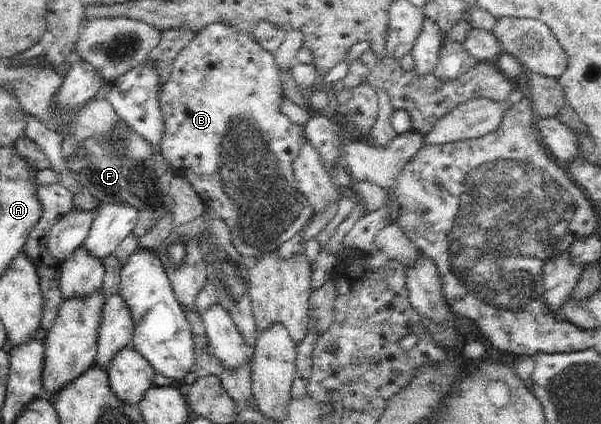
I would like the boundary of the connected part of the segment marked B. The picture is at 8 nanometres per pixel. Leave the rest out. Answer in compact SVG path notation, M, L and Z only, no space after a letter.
M210 23L205 29L195 37L178 53L172 63L170 76L166 82L162 83L162 93L158 94L158 100L164 120L164 135L162 135L162 147L158 152L170 162L170 167L175 175L186 178L191 182L193 190L199 194L201 200L205 202L208 209L216 212L228 225L231 233L231 240L238 253L244 258L247 256L260 257L278 251L278 248L286 241L290 240L311 218L311 205L303 198L299 192L295 175L293 174L294 159L300 153L300 147L304 145L305 130L298 126L281 111L282 100L284 100L284 90L282 90L281 72L278 70L278 63L274 53L264 49L252 34L240 33L234 29L230 23Z

